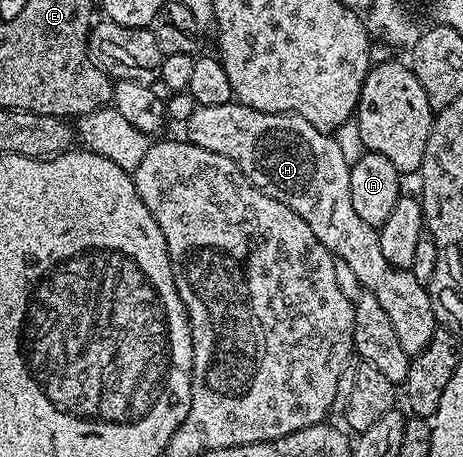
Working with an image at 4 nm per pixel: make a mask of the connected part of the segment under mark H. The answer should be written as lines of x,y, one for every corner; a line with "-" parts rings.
234,100
227,104
214,106
197,106
191,116
183,123
184,137
199,148
207,148
207,152
219,152
219,156
227,156
247,177
259,187
264,194
287,204
315,232
315,236
333,255
365,285
364,289
372,293
383,309
391,324
395,324
395,332
403,352
415,355
423,352
434,336
437,335
439,323
433,305
429,299
426,283
415,280
412,269
400,270
397,266
387,264
383,251
379,248
378,227
364,222
355,212
351,204
351,163
343,160
343,152
339,149
336,137
323,131
315,124
303,120
298,114
272,114
259,112
250,106
242,106

